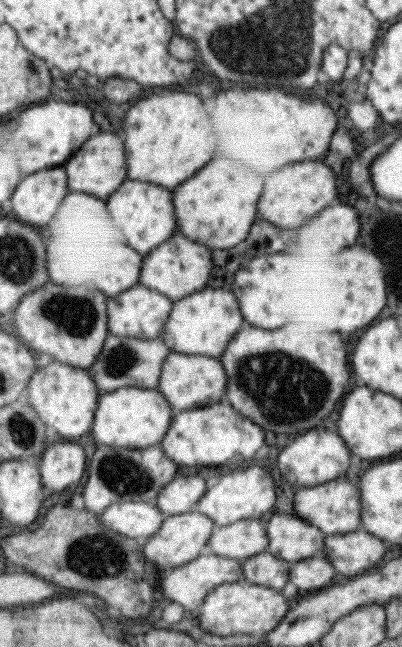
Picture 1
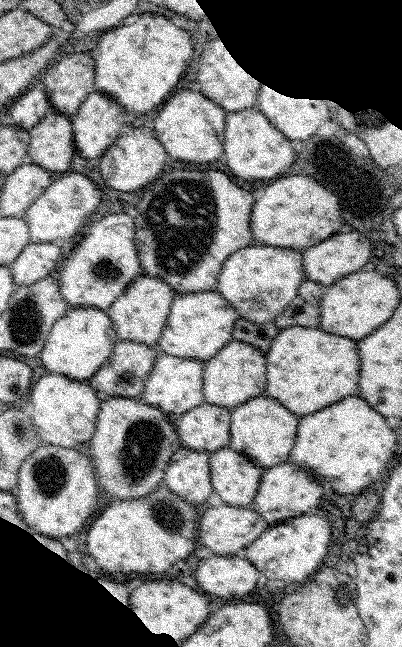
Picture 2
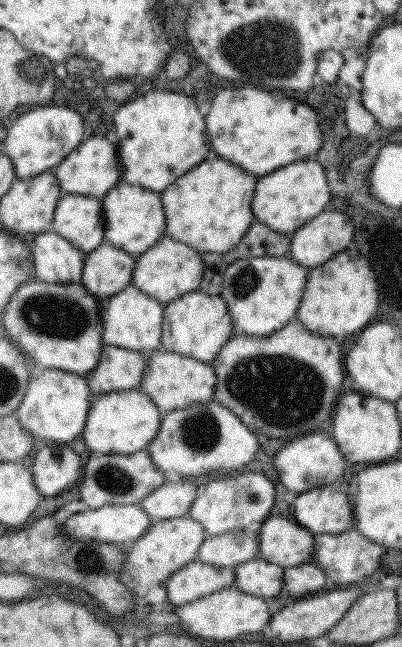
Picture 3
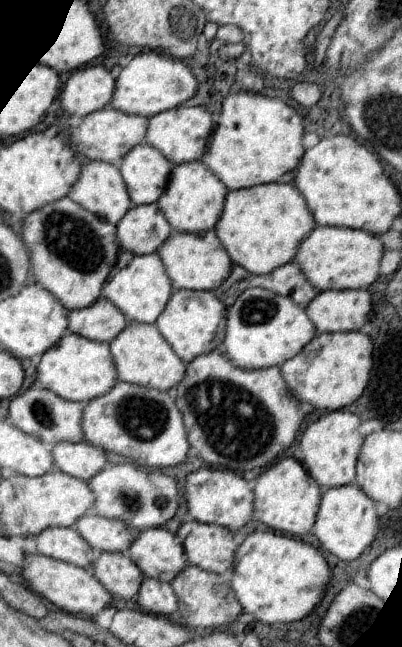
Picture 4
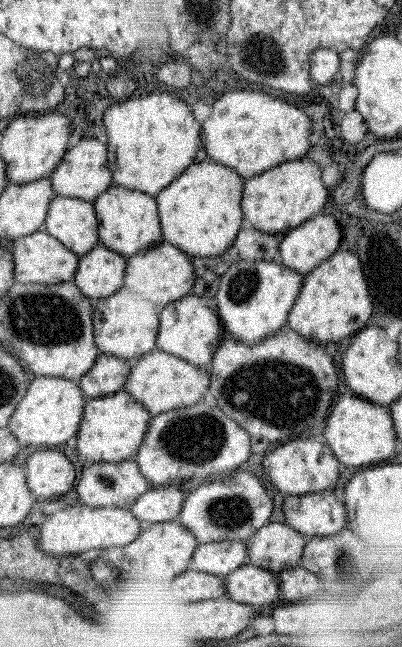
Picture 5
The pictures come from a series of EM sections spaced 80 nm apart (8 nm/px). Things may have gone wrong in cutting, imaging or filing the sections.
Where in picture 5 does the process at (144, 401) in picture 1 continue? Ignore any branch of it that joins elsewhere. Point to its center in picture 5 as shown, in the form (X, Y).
(114, 428)

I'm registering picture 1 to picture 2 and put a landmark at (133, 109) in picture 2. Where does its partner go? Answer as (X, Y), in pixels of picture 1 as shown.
(357, 485)

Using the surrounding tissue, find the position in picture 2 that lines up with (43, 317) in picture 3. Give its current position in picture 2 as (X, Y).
(130, 465)

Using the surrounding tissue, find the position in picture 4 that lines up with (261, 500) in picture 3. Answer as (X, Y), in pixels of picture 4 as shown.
(164, 506)

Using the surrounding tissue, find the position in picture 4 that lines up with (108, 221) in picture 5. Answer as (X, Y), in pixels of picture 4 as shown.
(172, 188)

